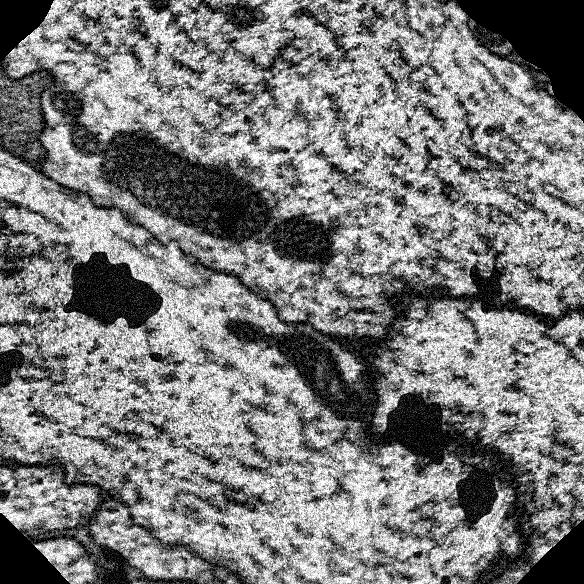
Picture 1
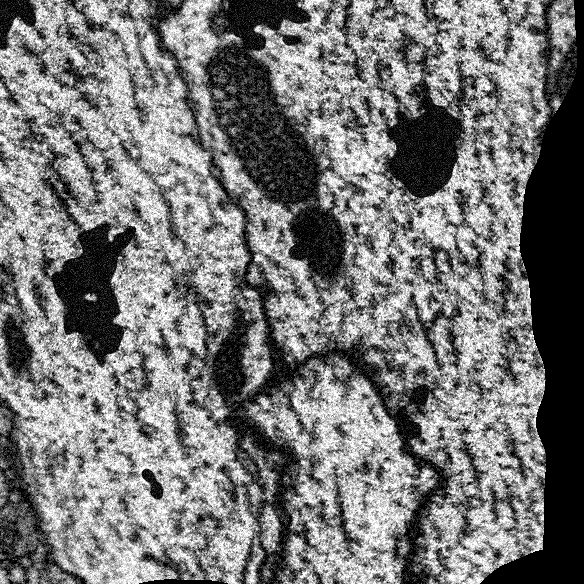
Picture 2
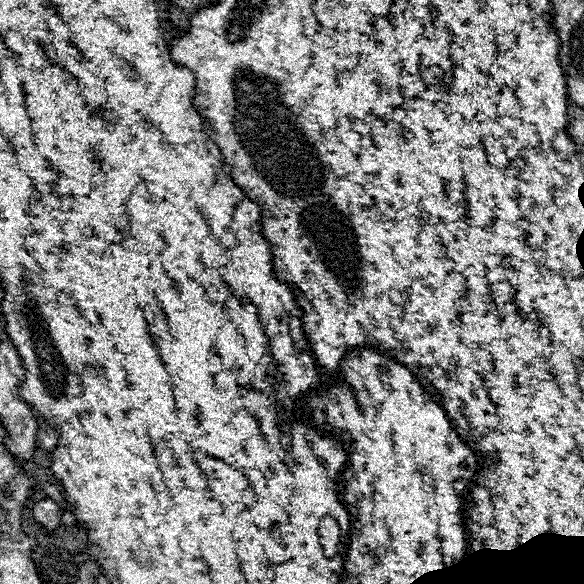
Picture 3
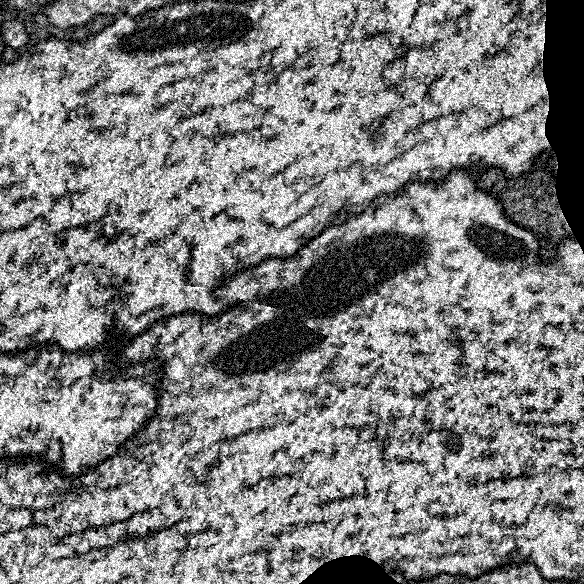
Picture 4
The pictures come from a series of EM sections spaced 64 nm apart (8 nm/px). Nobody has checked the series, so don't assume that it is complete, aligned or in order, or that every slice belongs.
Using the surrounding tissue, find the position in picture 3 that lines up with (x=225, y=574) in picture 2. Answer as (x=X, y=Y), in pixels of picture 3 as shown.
(x=288, y=580)

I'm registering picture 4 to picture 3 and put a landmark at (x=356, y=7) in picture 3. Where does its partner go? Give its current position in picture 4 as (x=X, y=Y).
(x=502, y=351)

